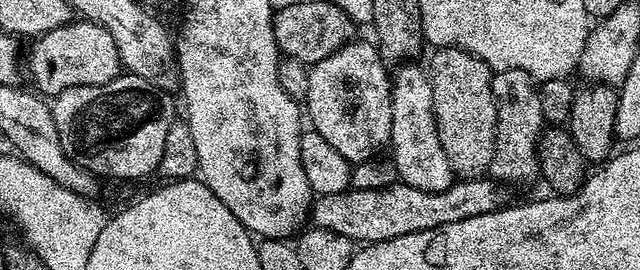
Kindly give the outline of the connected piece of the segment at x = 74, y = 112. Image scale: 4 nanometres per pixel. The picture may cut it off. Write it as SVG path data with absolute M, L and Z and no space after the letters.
M124 71L110 83L70 87L51 102L54 127L58 127L58 139L62 139L62 151L79 169L88 169L97 178L113 177L116 181L140 181L155 174L162 159L162 146L166 143L166 131L178 119L173 94L159 89L154 83L138 75Z

